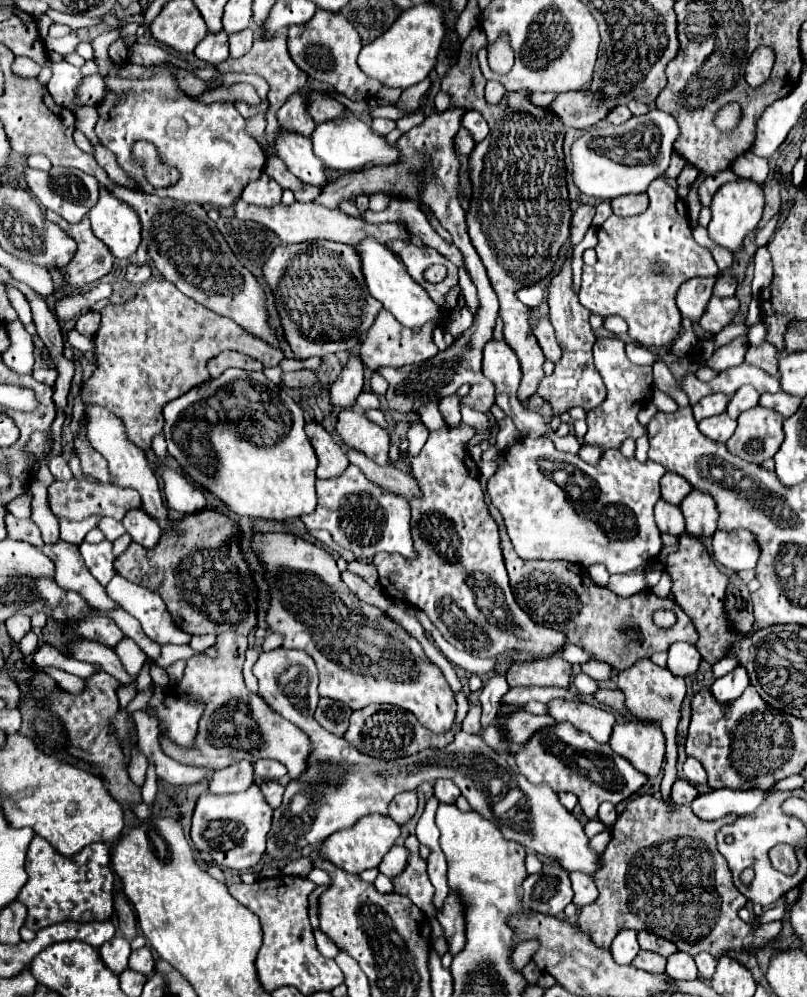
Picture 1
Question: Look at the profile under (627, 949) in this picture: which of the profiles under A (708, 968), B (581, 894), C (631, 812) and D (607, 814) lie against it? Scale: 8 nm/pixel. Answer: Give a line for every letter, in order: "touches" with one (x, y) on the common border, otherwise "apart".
A: apart
B: apart
C: touches (618, 932)
D: apart

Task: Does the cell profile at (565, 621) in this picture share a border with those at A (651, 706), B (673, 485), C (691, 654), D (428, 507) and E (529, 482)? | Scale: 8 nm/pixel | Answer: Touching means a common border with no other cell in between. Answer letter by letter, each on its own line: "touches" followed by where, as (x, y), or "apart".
A: touches (630, 666)
B: apart
C: touches (680, 642)
D: touches (509, 581)
E: touches (516, 551)

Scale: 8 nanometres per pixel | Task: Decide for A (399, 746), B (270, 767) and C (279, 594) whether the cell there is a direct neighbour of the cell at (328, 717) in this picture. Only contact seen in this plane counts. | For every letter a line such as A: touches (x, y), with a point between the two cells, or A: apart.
A: touches (349, 718)
B: apart
C: touches (337, 700)

